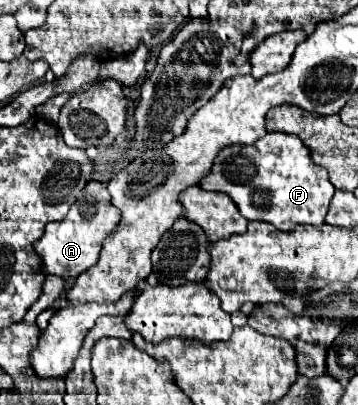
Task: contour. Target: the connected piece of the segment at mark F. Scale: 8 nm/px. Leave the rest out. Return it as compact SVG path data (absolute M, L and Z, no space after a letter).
M268 133L254 145L224 147L214 159L210 173L204 175L198 181L198 185L204 191L218 191L230 195L230 199L236 203L236 207L248 221L264 221L280 231L290 231L296 225L314 225L314 227L324 225L328 203L334 195L334 185L328 181L326 171L310 159L308 147L296 135L280 135L280 133Z

